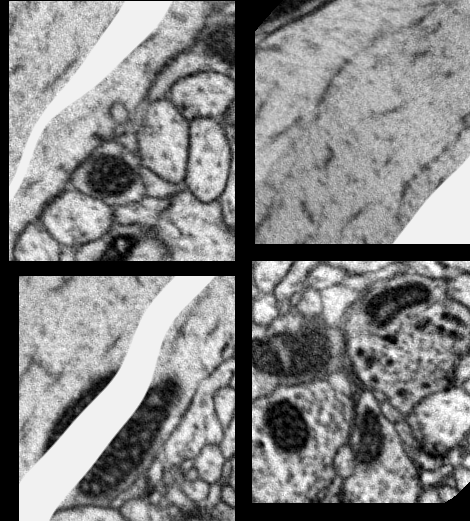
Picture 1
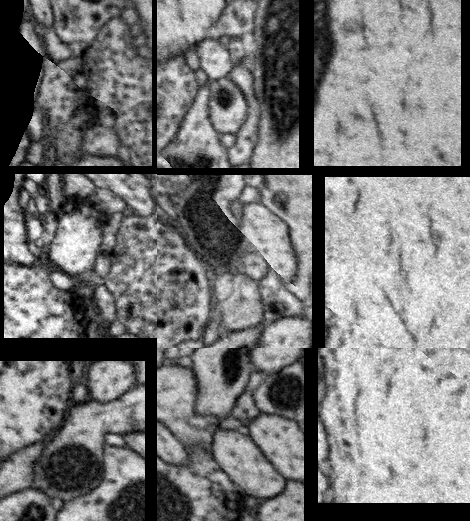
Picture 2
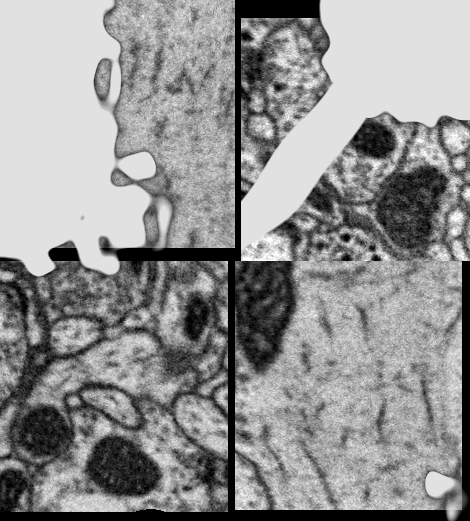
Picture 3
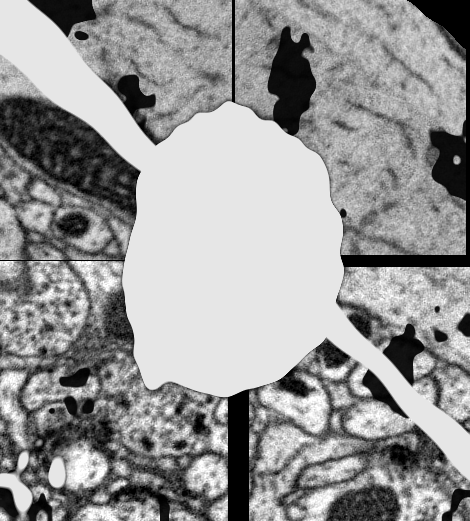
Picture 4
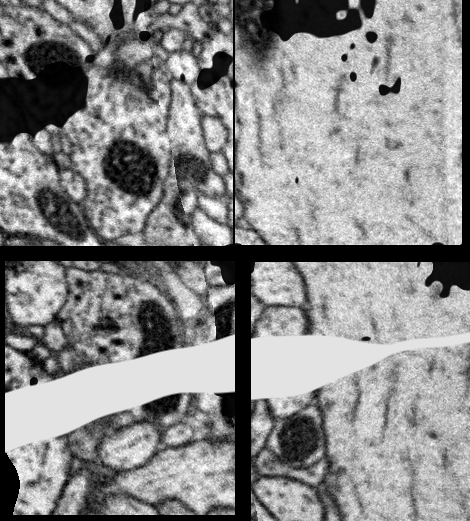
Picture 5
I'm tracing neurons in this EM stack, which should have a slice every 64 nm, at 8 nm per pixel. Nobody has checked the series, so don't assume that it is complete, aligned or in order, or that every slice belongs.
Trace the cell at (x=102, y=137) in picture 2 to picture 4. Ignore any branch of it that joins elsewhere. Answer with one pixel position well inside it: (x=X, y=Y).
(x=8, y=387)

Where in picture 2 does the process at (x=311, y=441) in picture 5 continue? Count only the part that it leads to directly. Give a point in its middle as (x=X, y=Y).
(x=287, y=393)

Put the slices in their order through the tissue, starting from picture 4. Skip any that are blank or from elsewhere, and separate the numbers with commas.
4, 2, 3, 1, 5

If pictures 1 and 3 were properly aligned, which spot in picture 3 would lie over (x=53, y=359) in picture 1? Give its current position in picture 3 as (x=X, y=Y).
(x=335, y=286)

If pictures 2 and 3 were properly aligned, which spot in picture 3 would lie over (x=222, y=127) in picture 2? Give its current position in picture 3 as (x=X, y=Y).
(x=448, y=150)

